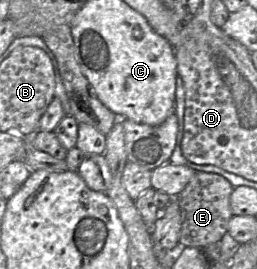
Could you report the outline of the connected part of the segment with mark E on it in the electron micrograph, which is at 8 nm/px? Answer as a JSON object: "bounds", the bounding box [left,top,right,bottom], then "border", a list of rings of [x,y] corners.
{"bounds":[175,171,233,248],"border":[[[203,171],[195,172],[184,189],[175,197],[182,211],[179,244],[185,247],[204,248],[221,240],[233,216],[230,209],[230,195],[233,188],[223,176]]]}

